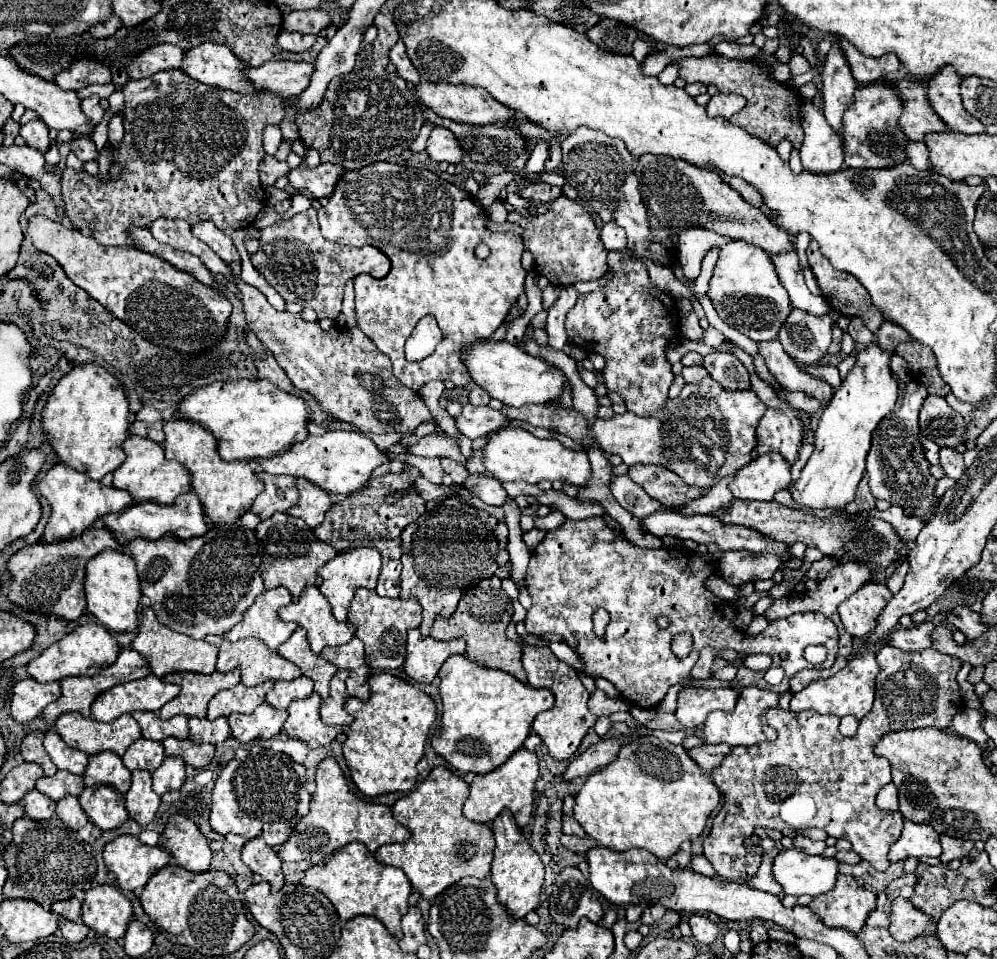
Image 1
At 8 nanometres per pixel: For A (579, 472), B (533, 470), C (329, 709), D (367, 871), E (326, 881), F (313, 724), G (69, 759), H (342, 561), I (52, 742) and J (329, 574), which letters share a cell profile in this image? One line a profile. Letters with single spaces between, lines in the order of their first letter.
A B
C
D E
F
G I
H J

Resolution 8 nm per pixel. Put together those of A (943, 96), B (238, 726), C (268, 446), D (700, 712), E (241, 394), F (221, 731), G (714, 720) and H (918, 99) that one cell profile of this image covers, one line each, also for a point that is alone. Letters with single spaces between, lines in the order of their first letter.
A
B
C E
D
F
G
H

